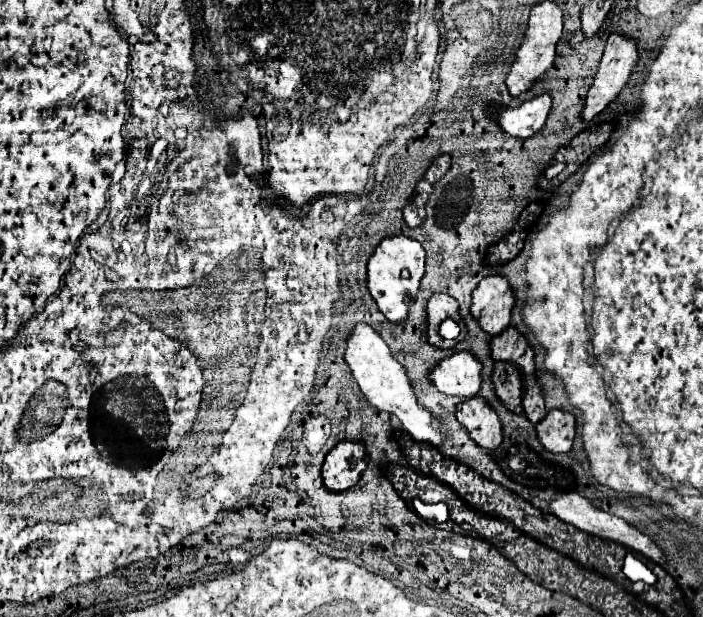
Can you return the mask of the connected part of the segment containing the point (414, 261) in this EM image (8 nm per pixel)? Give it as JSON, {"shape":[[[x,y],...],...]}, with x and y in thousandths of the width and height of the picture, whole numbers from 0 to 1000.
{"shape":[[[560,381],[543,387],[523,420],[523,439],[521,439],[523,472],[532,481],[541,507],[546,507],[546,514],[558,524],[578,517],[600,449],[603,449],[603,404],[595,391],[578,381]]]}

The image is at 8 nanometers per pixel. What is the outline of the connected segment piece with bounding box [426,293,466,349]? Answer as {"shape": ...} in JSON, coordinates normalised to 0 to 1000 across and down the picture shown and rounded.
{"shape":[[[617,475],[612,485],[609,485],[609,494],[606,494],[606,524],[609,524],[609,533],[606,533],[606,549],[609,556],[615,556],[617,562],[623,566],[643,566],[651,549],[643,549],[643,553],[634,553],[623,543],[623,527],[632,520],[632,517],[646,517],[654,530],[657,530],[657,543],[663,543],[663,530],[660,530],[660,520],[657,514],[651,511],[651,491],[646,488],[646,481],[640,478],[632,478],[632,475]]]}

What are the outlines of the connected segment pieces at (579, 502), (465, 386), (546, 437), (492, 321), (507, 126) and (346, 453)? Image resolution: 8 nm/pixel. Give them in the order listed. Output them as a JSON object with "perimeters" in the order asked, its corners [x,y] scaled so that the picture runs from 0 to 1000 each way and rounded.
{"perimeters":[[[[819,796],[791,802],[791,806],[782,812],[780,825],[785,828],[785,835],[791,835],[794,841],[799,841],[802,848],[817,851],[817,854],[825,857],[825,861],[834,861],[834,864],[842,864],[842,867],[851,867],[851,870],[859,870],[859,874],[871,874],[871,877],[876,877],[876,880],[882,880],[882,883],[888,883],[888,887],[893,887],[893,890],[908,893],[910,900],[916,900],[916,903],[922,903],[922,906],[927,906],[927,909],[933,909],[933,912],[945,912],[945,896],[942,896],[939,887],[930,883],[916,864],[910,864],[905,854],[893,851],[888,841],[848,825],[836,809],[825,806]]],[[[666,569],[643,572],[615,595],[609,614],[626,637],[674,643],[683,630],[683,585]]],[[[785,663],[765,689],[762,708],[768,712],[771,724],[782,734],[805,734],[814,724],[819,705],[819,682],[811,669]]],[[[714,446],[688,449],[671,472],[669,507],[680,520],[683,533],[697,546],[711,543],[725,527],[728,498],[731,472]]],[[[780,151],[765,154],[740,173],[700,173],[697,186],[706,193],[711,209],[728,222],[757,222],[777,199],[785,160]]],[[[486,715],[467,737],[458,754],[458,783],[467,796],[484,799],[501,793],[523,754],[521,728],[512,715]]]]}

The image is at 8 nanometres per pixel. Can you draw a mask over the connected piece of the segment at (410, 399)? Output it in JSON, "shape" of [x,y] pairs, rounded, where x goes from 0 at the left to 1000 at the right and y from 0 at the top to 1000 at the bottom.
{"shape":[[[506,524],[495,553],[492,553],[492,572],[489,582],[498,595],[498,605],[504,618],[509,621],[512,634],[523,647],[526,656],[535,663],[552,666],[563,673],[572,686],[572,695],[595,718],[612,718],[617,724],[626,724],[632,715],[629,689],[623,679],[617,679],[595,650],[589,640],[589,630],[578,611],[575,595],[558,579],[552,559],[543,553],[543,546],[523,527],[523,524]]]}

